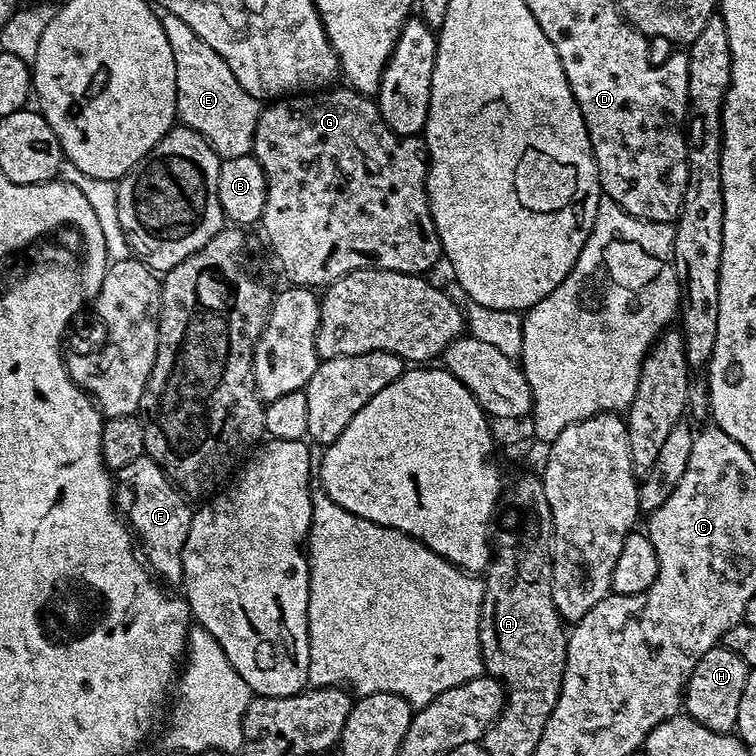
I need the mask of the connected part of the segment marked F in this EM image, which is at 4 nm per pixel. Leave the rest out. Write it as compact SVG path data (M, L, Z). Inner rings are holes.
M147 455L130 462L130 466L119 468L118 476L128 483L128 488L132 491L130 527L142 545L147 567L165 585L179 585L184 578L182 550L186 546L186 534L190 534L193 505L162 470L162 466L155 464Z

